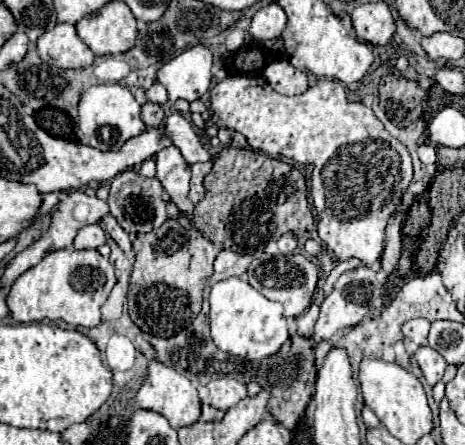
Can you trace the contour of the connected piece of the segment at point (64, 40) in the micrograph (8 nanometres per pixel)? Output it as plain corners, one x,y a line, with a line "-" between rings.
58,23
52,31
46,31
36,45
38,55
58,69
84,69
94,61
90,47
78,37
76,27
70,23

